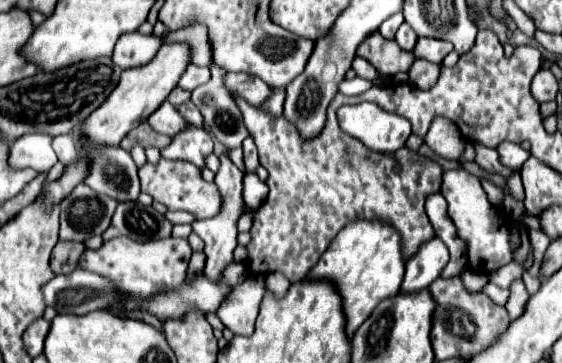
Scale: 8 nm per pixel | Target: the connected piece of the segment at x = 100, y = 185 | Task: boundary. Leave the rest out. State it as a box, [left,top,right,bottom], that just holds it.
[84,148,140,200]

